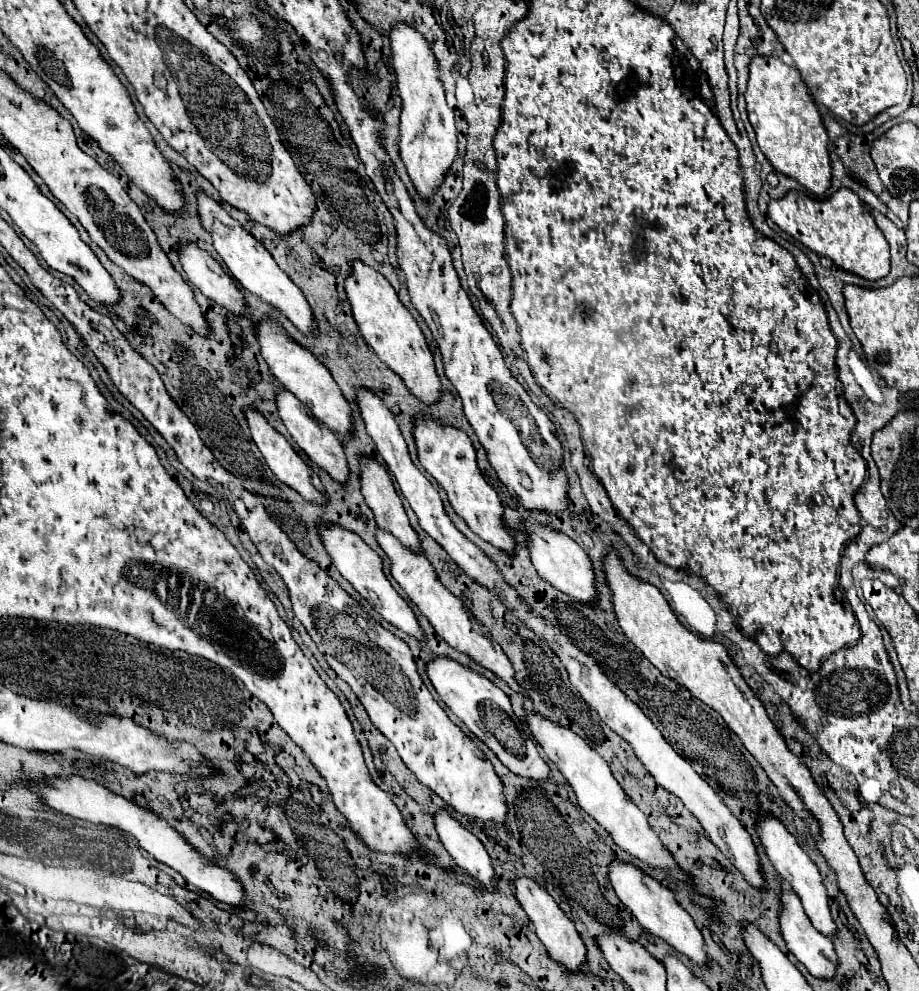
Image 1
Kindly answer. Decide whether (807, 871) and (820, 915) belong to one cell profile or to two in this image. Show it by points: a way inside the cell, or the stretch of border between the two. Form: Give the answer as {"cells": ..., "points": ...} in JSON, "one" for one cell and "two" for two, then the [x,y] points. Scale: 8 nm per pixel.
{"cells":"one","points":[[816,893]]}

